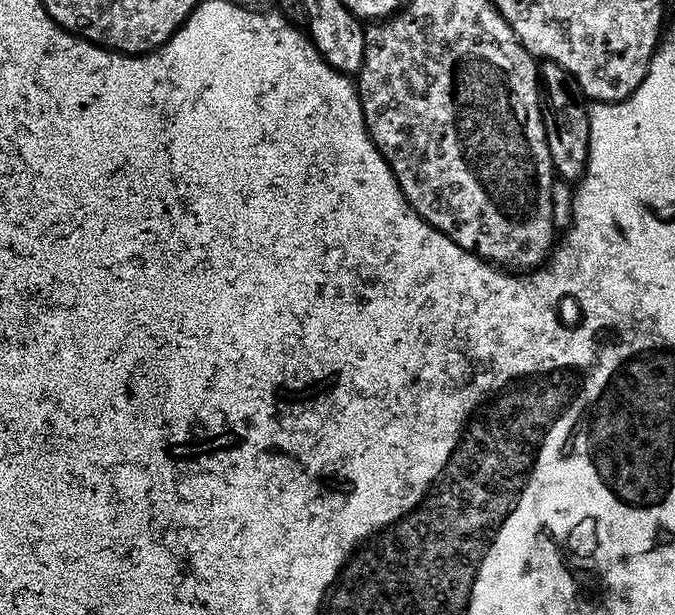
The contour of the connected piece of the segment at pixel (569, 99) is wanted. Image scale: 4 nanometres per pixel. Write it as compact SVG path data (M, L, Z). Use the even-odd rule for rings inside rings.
M545 60L539 65L538 79L542 122L546 130L546 146L550 146L553 173L562 180L579 181L588 165L590 142L589 105L586 103L584 91L565 68L558 66L552 60Z

